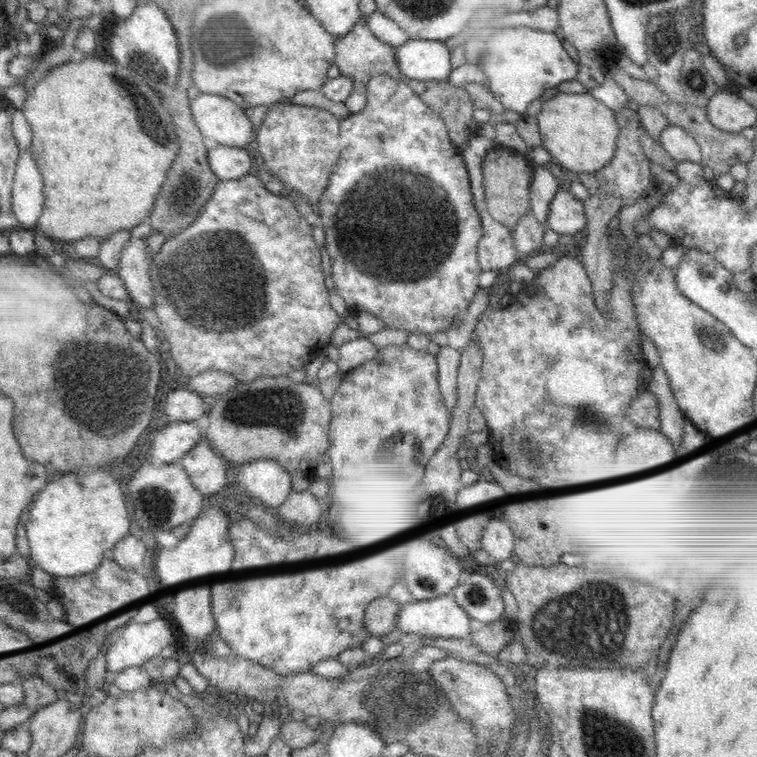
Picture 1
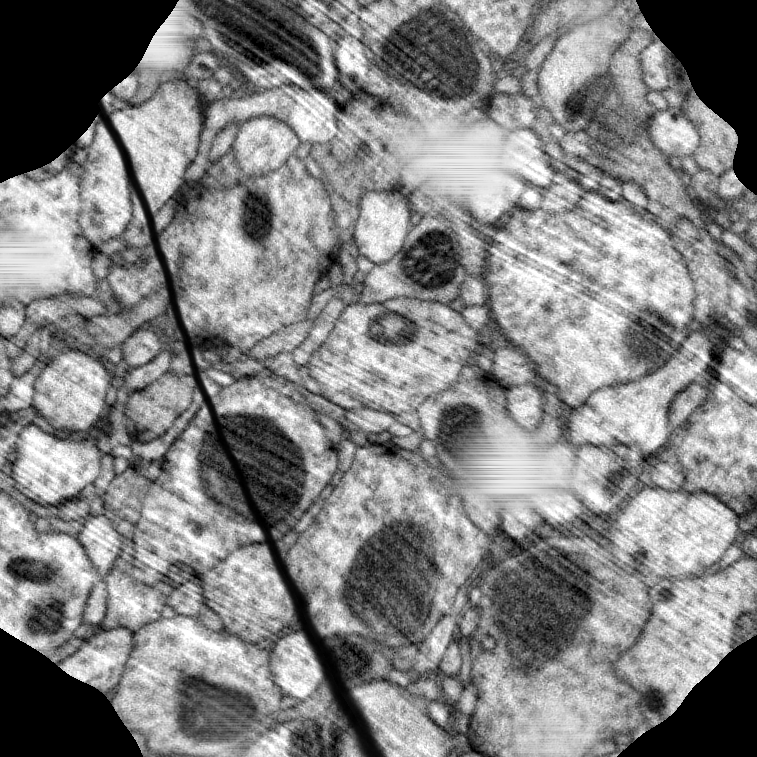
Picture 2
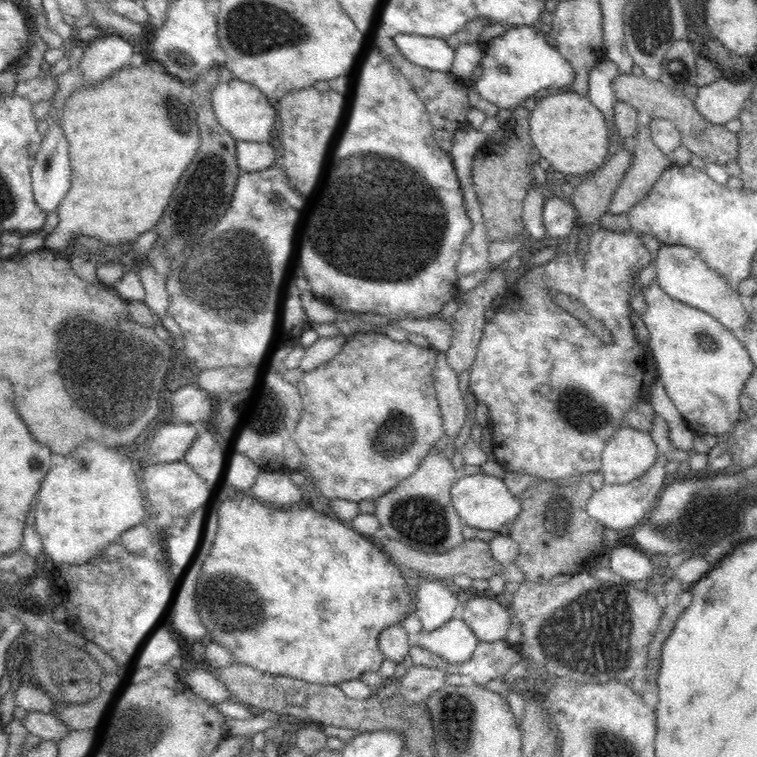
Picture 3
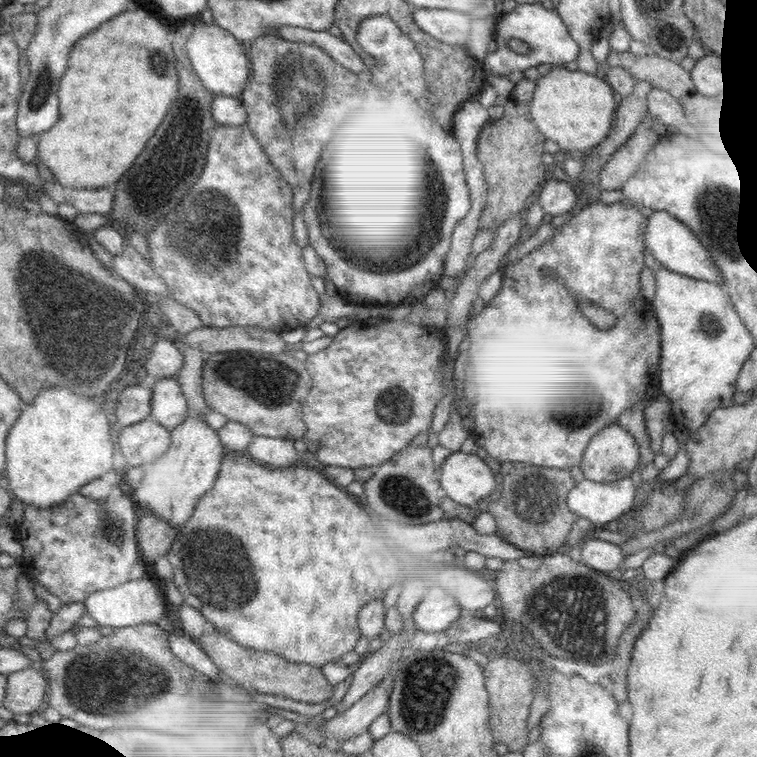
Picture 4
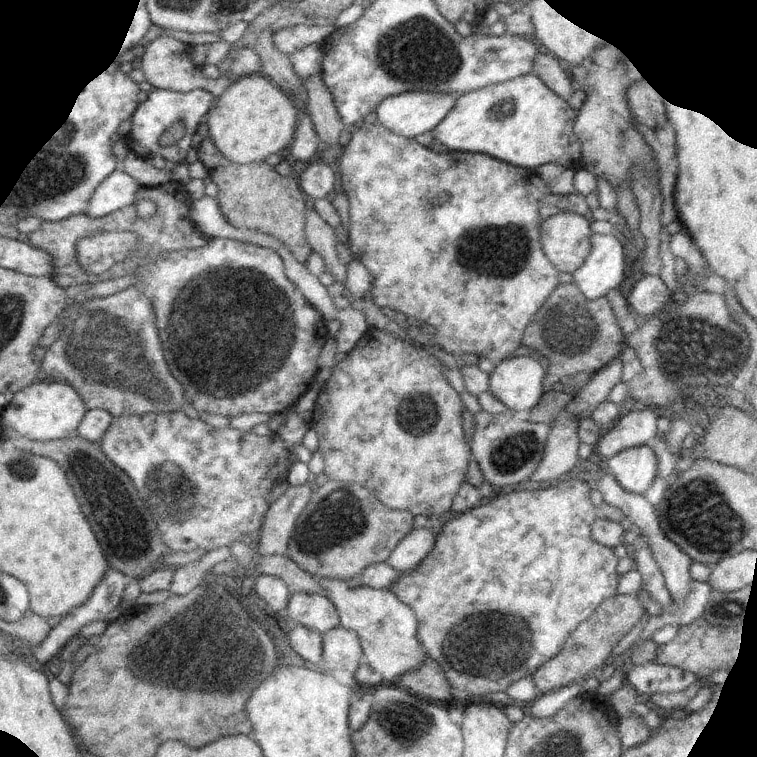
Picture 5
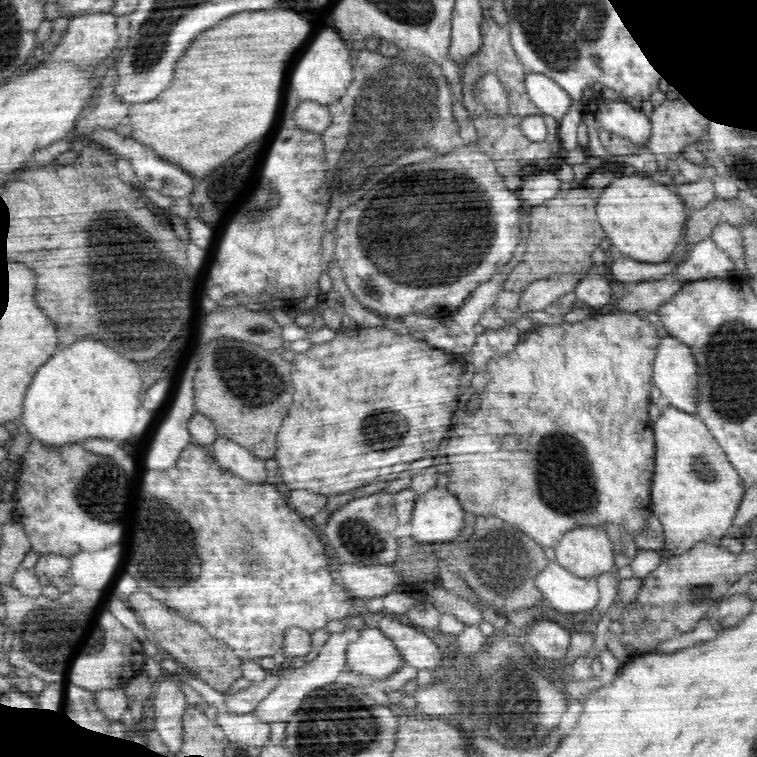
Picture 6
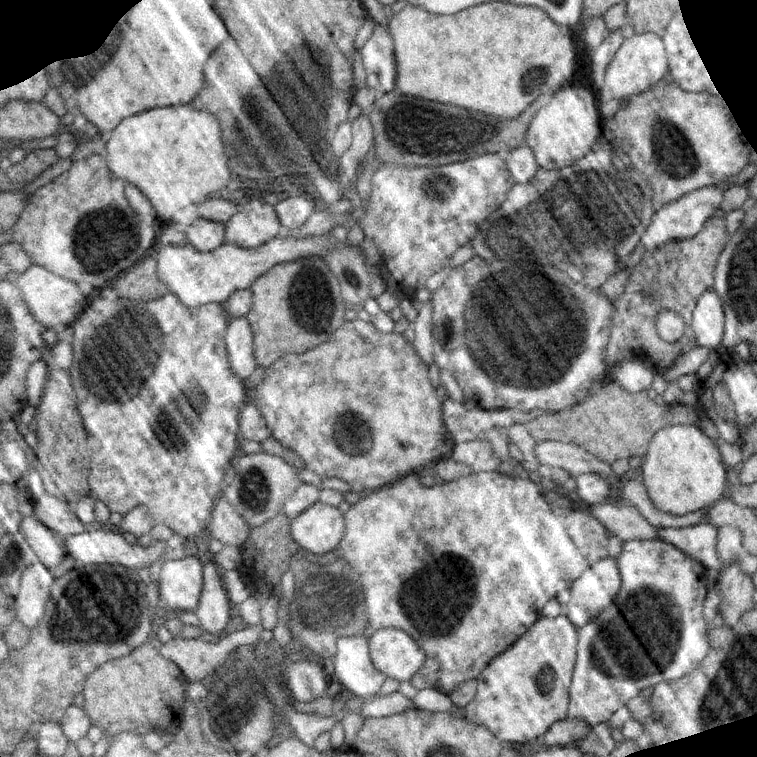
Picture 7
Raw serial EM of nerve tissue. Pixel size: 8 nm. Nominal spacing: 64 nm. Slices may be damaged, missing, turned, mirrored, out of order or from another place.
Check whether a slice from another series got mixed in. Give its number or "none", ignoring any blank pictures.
none

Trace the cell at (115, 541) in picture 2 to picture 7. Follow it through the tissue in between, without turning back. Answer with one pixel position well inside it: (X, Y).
(707, 329)

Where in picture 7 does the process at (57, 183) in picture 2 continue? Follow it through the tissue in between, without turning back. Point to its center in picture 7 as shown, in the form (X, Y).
(655, 632)

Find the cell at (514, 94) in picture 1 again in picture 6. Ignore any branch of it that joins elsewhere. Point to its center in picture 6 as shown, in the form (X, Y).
(620, 118)

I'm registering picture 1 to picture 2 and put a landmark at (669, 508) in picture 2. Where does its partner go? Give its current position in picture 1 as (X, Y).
(102, 530)

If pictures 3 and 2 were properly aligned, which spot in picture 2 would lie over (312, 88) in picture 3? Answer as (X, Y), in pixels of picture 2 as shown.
(224, 630)

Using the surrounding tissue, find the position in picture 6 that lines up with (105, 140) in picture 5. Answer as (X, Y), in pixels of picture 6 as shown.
(590, 77)

